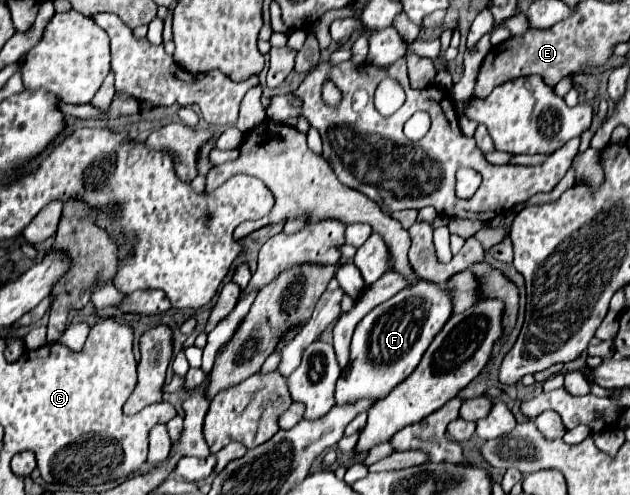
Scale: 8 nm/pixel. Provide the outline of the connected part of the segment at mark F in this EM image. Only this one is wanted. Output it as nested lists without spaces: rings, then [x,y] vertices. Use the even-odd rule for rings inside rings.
[[[418,281],[400,291],[386,303],[374,307],[356,327],[350,347],[352,365],[340,375],[336,385],[336,403],[354,403],[358,399],[382,399],[402,383],[420,363],[432,339],[440,333],[452,315],[452,295],[444,287]]]

